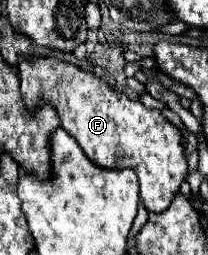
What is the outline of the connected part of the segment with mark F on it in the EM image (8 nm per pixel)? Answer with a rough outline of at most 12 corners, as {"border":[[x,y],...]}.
{"border":[[54,58],[18,70],[30,112],[52,104],[90,162],[132,168],[148,212],[188,172],[158,110]]}

